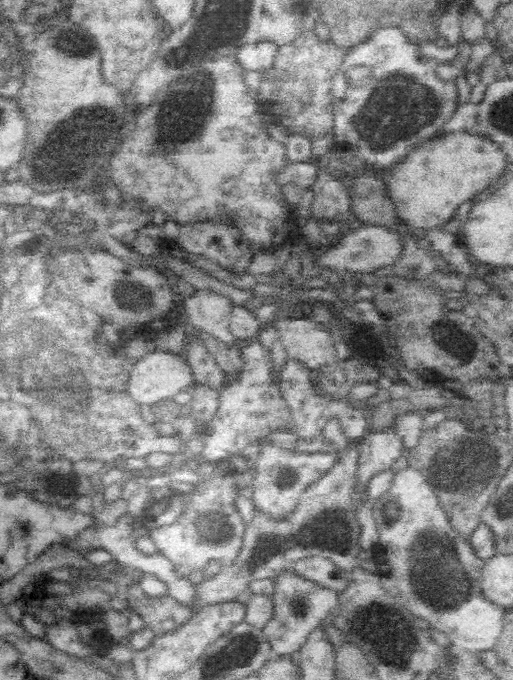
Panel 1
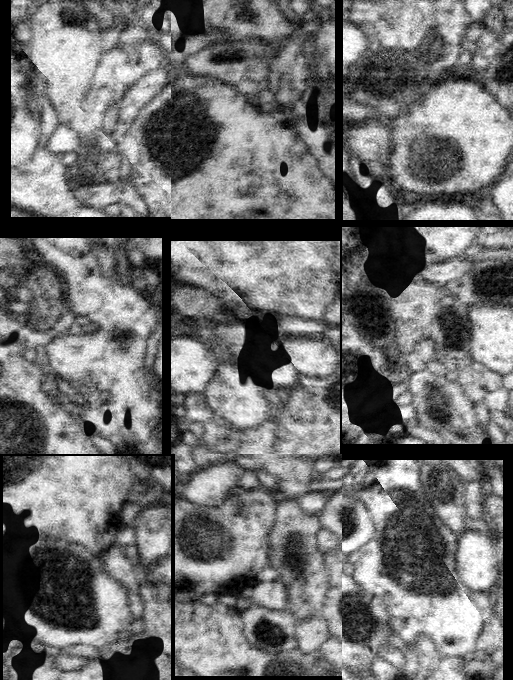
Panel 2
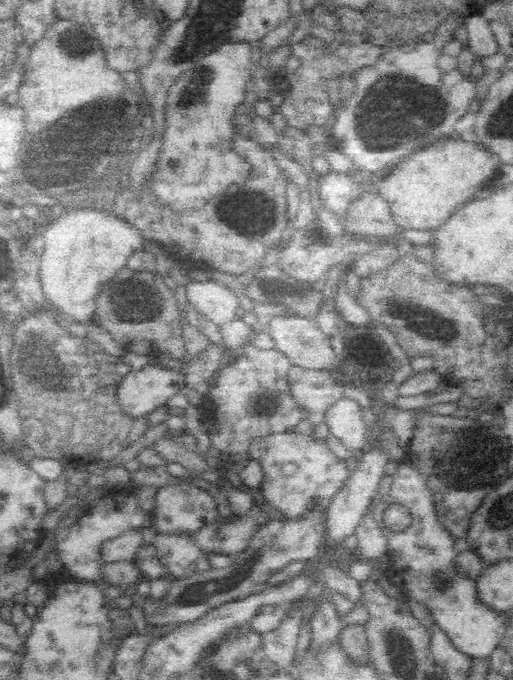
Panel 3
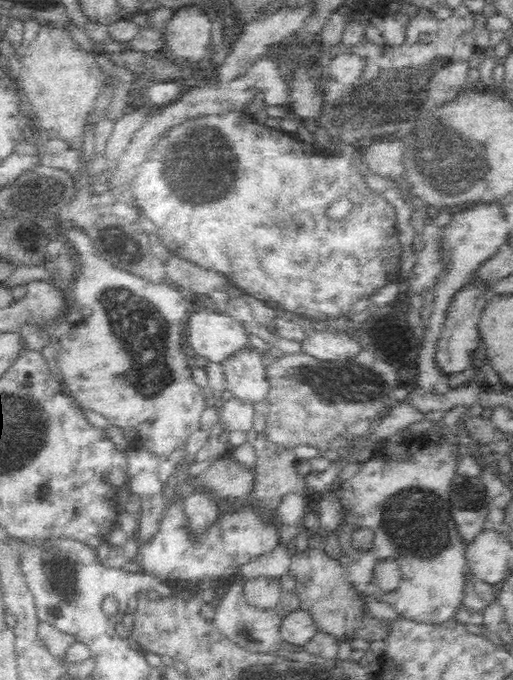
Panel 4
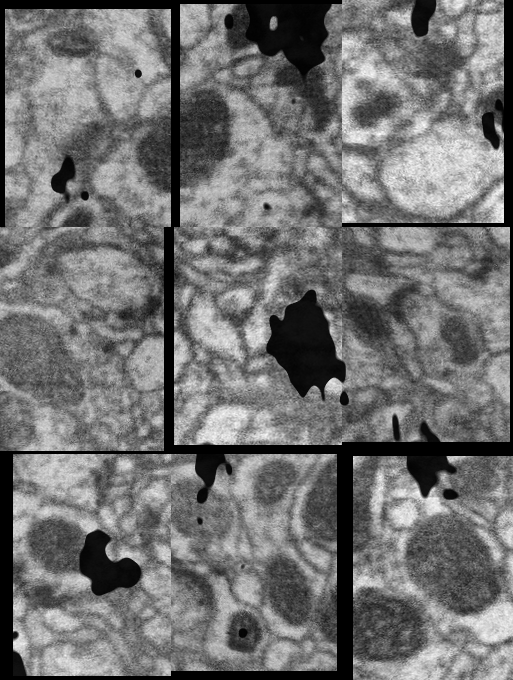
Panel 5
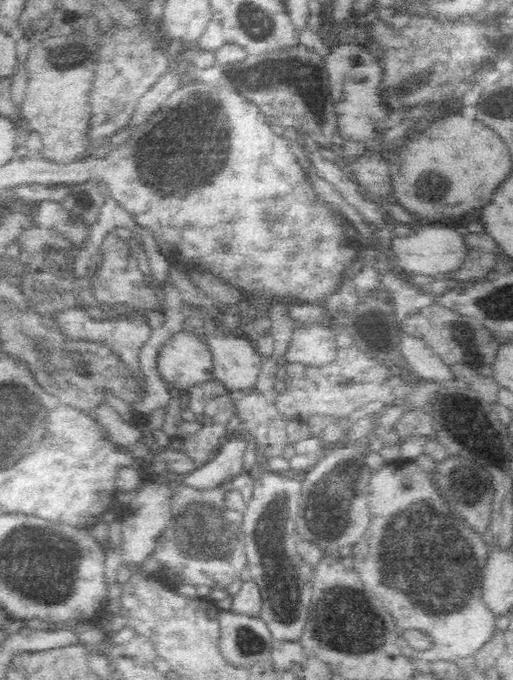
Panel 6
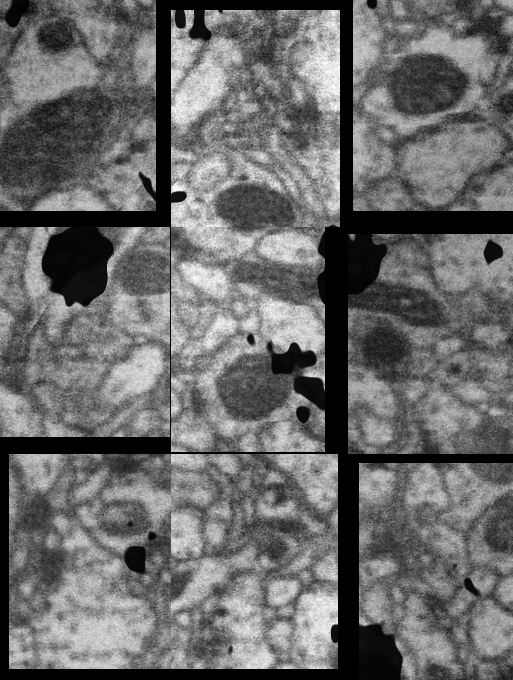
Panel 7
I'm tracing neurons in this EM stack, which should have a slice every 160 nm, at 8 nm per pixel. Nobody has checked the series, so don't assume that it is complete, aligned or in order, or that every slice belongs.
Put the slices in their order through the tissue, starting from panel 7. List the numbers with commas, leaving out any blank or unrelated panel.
7, 3, 1, 5, 6, 2, 4

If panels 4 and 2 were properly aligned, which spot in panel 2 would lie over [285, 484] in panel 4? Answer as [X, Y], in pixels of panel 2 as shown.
[298, 500]

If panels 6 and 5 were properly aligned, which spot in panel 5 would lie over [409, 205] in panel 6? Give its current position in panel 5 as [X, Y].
[403, 196]

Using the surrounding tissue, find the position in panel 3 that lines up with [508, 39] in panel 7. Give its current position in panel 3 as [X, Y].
[488, 68]

